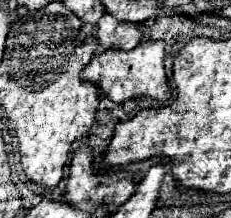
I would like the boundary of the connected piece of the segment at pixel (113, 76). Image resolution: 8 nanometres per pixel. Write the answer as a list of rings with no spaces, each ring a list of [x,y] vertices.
[[[146,41],[132,51],[110,51],[110,55],[94,55],[80,75],[82,81],[94,83],[110,101],[124,103],[128,99],[150,97],[158,101],[170,99],[170,87],[164,71],[164,43]]]

